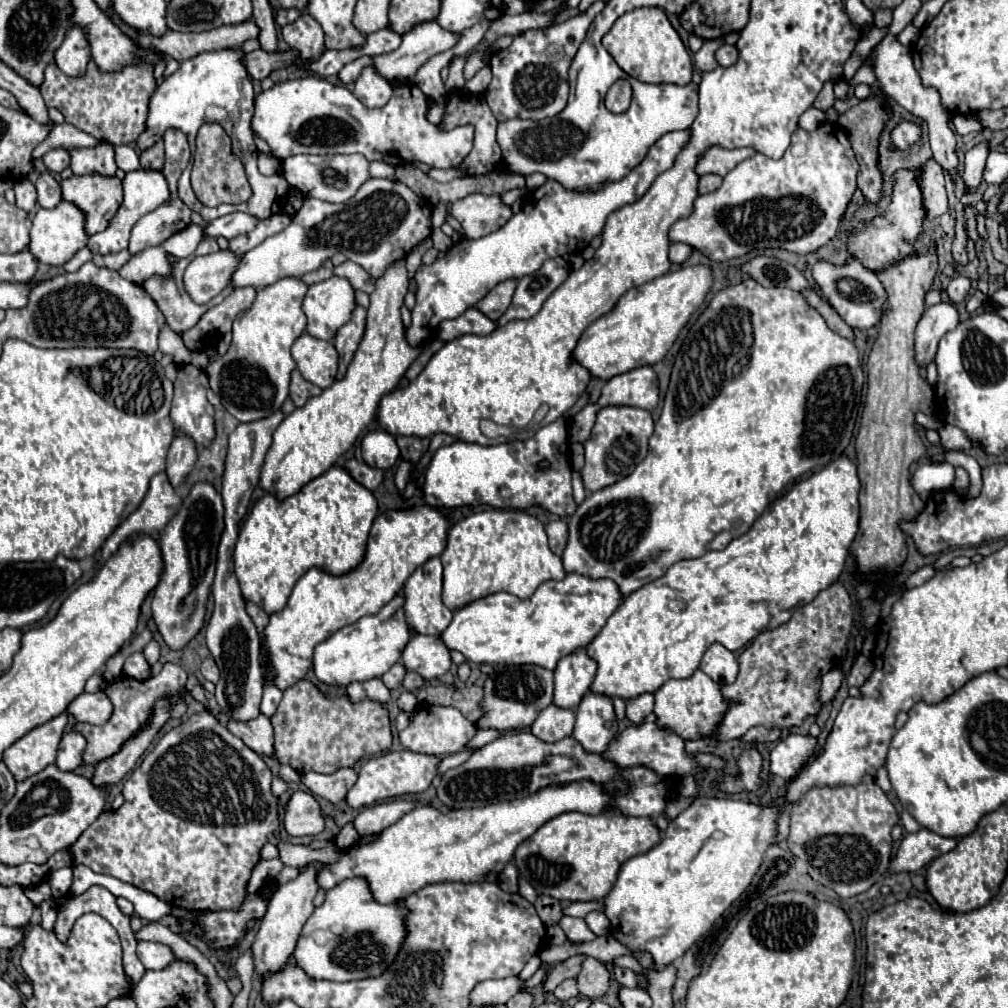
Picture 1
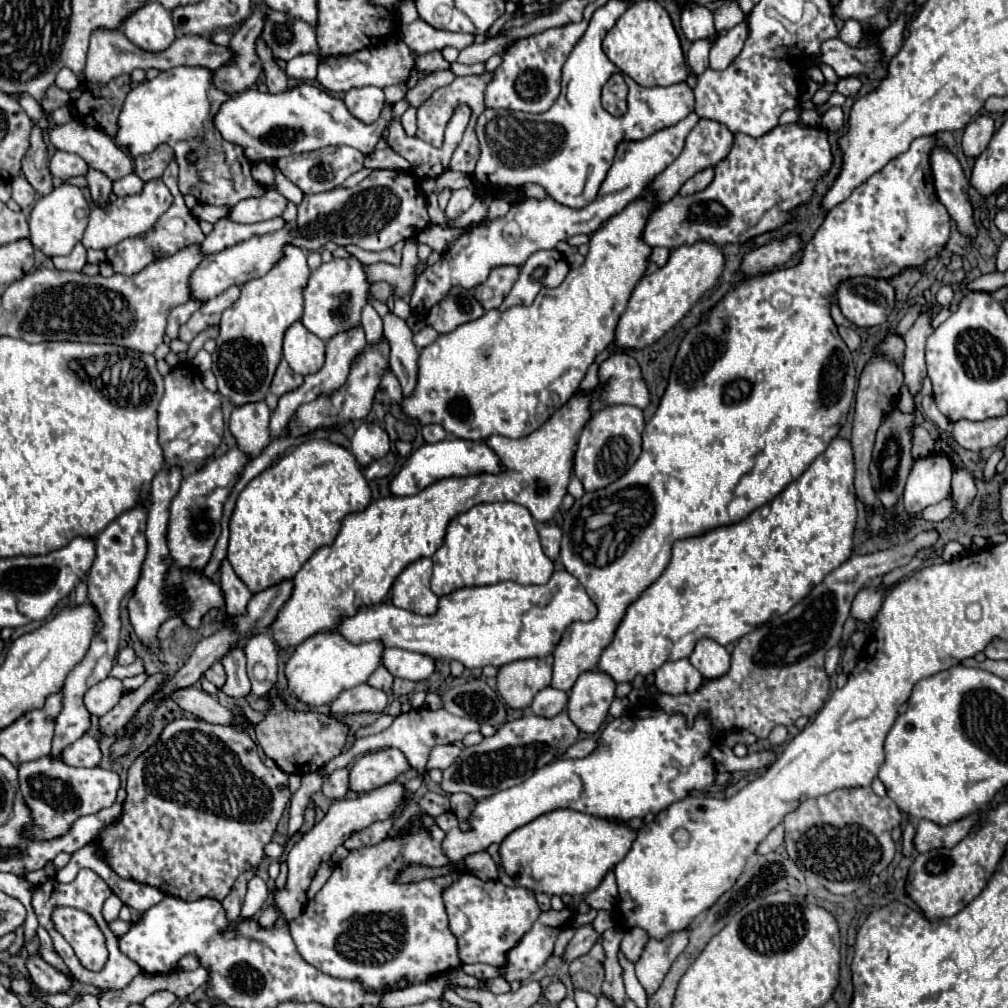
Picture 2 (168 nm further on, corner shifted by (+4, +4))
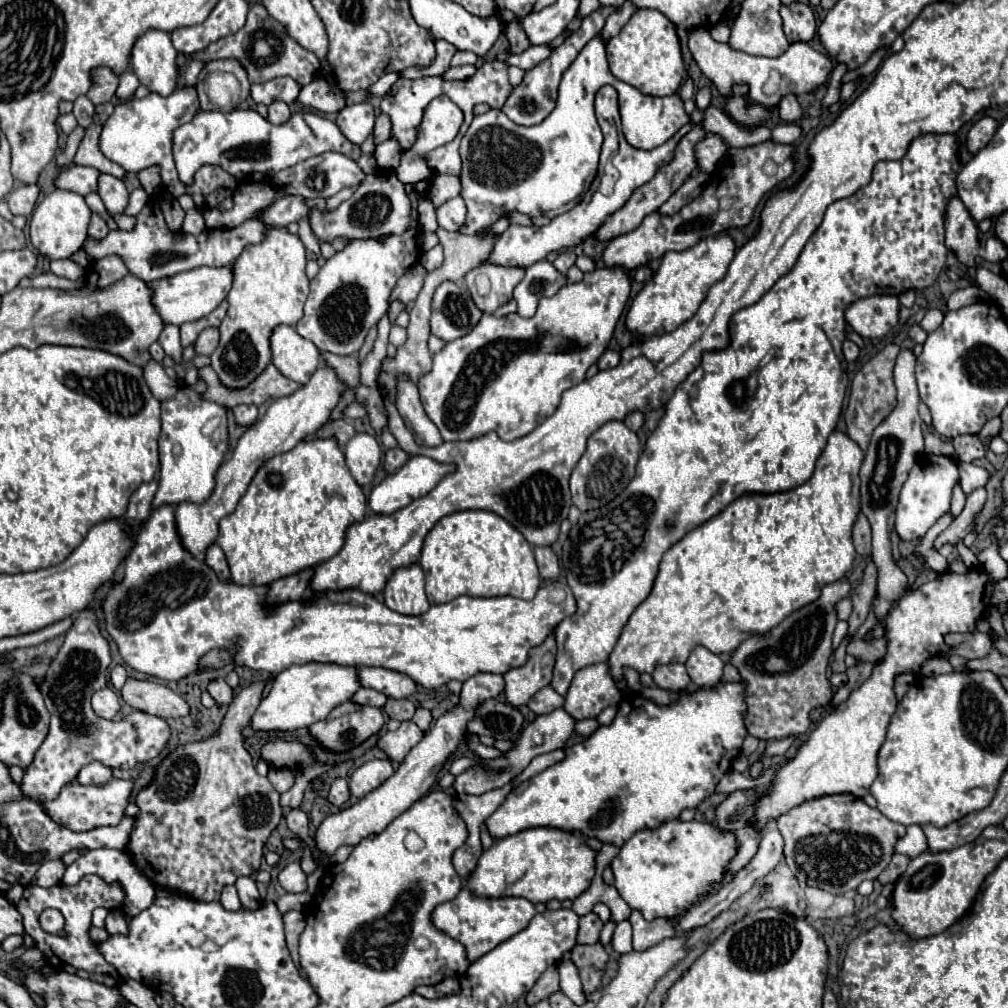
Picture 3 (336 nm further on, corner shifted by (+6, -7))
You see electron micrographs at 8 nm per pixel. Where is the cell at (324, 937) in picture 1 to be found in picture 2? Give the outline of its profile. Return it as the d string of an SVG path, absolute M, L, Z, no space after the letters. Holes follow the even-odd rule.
M414 817L408 825L408 831L398 837L388 837L386 841L374 847L362 847L348 853L344 861L340 861L328 883L320 889L320 893L308 901L304 913L290 923L290 935L296 943L302 959L326 975L340 979L356 979L366 989L382 989L384 985L394 985L400 977L408 977L410 983L422 983L434 975L442 975L454 967L460 967L456 937L448 929L448 917L442 903L442 889L456 881L460 875L452 873L438 879L426 879L420 883L398 885L394 877L408 863L422 863L430 867L446 865L440 843L444 839L444 831L436 827L432 817ZM372 917L382 917L380 923L374 923Z

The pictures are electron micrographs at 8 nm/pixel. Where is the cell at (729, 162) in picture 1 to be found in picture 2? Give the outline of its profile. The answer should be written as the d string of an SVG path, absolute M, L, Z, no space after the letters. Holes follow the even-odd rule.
M700 119L696 123L696 127L690 131L688 139L686 139L686 145L684 145L684 151L680 153L680 157L668 165L654 181L652 181L652 187L654 191L658 193L658 201L660 203L666 203L668 199L672 199L680 187L690 179L694 177L698 171L704 171L706 167L716 167L728 153L730 153L730 147L734 145L734 135L720 123L716 121L708 121L708 119Z

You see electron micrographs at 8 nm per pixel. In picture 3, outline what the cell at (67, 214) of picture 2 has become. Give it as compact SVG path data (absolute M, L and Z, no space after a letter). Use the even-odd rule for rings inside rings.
M56 188L44 200L36 206L32 218L30 218L30 240L38 252L48 256L50 260L58 258L68 258L70 254L78 252L82 244L86 242L86 230L90 224L92 210L88 208L86 200L82 194L70 192L70 190L60 190Z

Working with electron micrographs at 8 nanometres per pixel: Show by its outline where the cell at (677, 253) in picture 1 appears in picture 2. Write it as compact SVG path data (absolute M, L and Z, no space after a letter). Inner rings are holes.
M654 247L652 255L650 255L650 261L654 261L658 267L664 267L666 261L668 261L668 257L670 257L670 249L666 249L666 247Z

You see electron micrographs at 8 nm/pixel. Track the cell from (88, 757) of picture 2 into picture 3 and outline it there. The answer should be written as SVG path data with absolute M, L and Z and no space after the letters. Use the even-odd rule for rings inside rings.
M92 762L88 766L84 766L78 774L78 782L80 784L96 784L96 786L102 786L104 782L110 782L112 780L112 770L102 766L100 762Z

